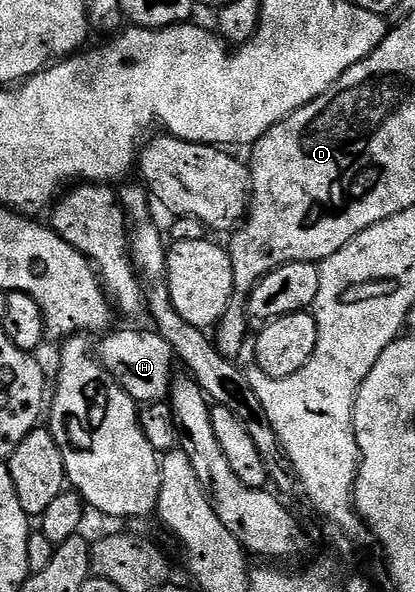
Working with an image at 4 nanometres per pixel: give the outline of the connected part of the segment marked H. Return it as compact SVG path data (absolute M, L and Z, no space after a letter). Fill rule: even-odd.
M153 328L118 329L107 332L106 337L96 345L99 363L110 372L128 391L128 395L139 403L162 403L170 396L170 383L175 376L176 358L172 347ZM146 401L146 402L145 402Z

